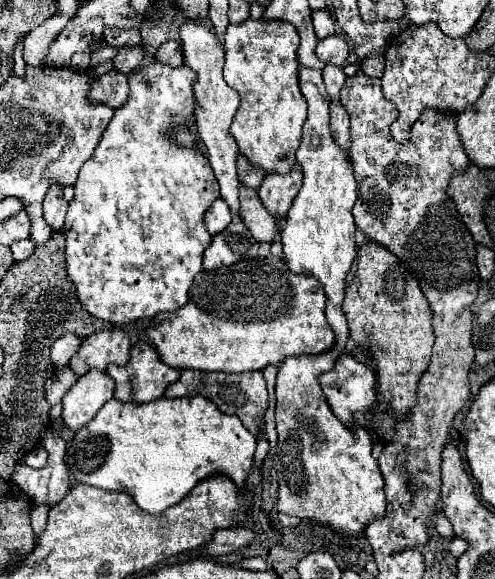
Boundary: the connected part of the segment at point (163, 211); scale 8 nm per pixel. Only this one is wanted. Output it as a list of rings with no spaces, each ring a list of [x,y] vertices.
[[[153,61],[147,69],[137,71],[135,75],[129,77],[129,103],[125,107],[119,107],[109,123],[109,127],[105,129],[105,135],[101,139],[101,143],[97,145],[93,157],[81,167],[77,183],[75,183],[75,197],[73,201],[69,201],[69,209],[65,215],[65,225],[63,225],[63,233],[65,233],[65,271],[69,281],[75,285],[77,289],[77,299],[81,301],[83,309],[101,321],[113,323],[113,325],[125,325],[125,323],[133,323],[139,321],[143,317],[153,317],[161,311],[177,311],[179,307],[183,307],[187,303],[187,295],[189,295],[189,287],[195,279],[195,275],[201,271],[201,259],[203,259],[203,251],[209,247],[211,243],[211,235],[205,229],[203,223],[203,215],[209,209],[209,203],[213,203],[213,199],[219,197],[219,187],[217,187],[217,179],[213,175],[213,169],[209,167],[203,151],[199,149],[185,149],[175,145],[169,135],[173,135],[173,127],[181,125],[181,123],[193,123],[193,107],[195,107],[195,97],[193,97],[193,71],[189,71],[187,67],[169,67],[163,63]]]

